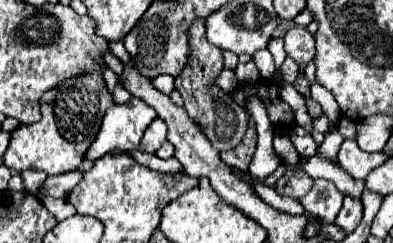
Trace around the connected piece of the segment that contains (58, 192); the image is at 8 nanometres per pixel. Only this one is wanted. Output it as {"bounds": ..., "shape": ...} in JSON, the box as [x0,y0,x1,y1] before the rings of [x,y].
{"bounds":[37,172,81,200],"shape":[[[67,172],[67,174],[59,174],[59,176],[47,176],[47,180],[39,186],[37,190],[37,198],[41,200],[43,196],[51,196],[51,198],[65,198],[71,188],[77,184],[77,180],[81,178],[81,172]]]}

